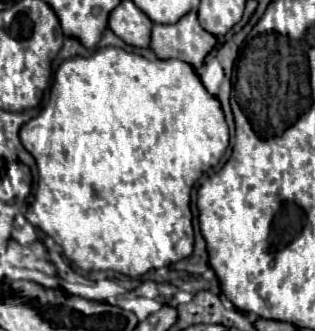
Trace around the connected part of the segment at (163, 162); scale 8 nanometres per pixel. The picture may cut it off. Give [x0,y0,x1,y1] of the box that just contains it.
[19,46,229,276]

